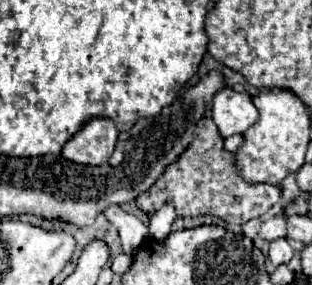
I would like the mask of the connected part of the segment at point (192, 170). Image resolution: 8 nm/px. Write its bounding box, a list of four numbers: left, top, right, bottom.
[136,118,282,224]

